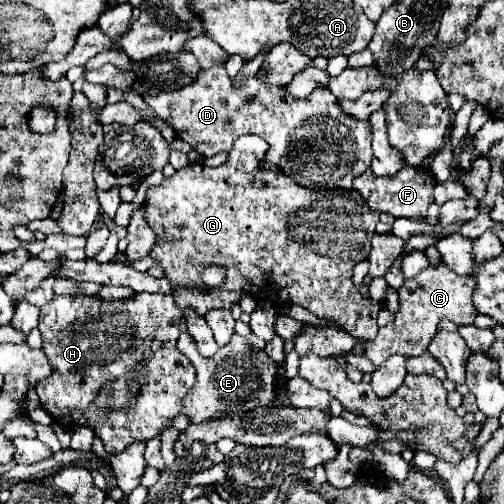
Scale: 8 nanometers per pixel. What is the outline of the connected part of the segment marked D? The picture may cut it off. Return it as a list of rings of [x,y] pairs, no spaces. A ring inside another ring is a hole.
[[[214,63],[178,91],[144,95],[144,101],[160,117],[170,119],[176,135],[204,157],[228,151],[236,137],[254,133],[268,141],[268,161],[276,163],[286,175],[308,179],[308,171],[320,171],[318,175],[328,177],[330,187],[350,189],[352,179],[368,169],[372,161],[368,121],[356,121],[340,113],[332,95],[320,99],[326,89],[314,89],[308,97],[298,99],[290,95],[286,85],[266,83],[266,75],[268,71],[258,71],[242,87],[234,87],[224,63]]]

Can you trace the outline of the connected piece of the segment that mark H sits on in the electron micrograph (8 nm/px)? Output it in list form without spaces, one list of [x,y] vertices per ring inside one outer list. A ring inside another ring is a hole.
[[[138,293],[120,301],[104,301],[98,295],[56,297],[42,309],[38,323],[44,339],[42,351],[52,367],[52,373],[36,383],[42,407],[64,427],[92,427],[102,437],[108,453],[120,453],[134,441],[154,437],[164,429],[168,417],[182,413],[182,401],[196,383],[194,365],[176,349],[180,317],[182,313],[172,297],[160,293]],[[134,369],[146,377],[136,403],[122,411],[100,409],[96,397],[104,381],[116,377],[118,371]],[[96,375],[100,375],[100,383]]]

